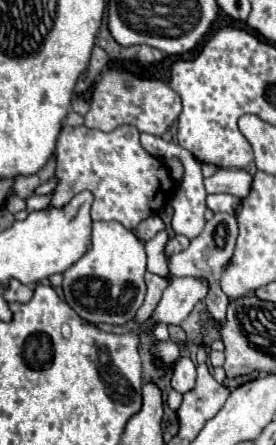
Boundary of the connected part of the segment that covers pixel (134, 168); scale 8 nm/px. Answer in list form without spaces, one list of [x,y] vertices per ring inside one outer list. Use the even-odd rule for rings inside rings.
[[[64,126],[58,148],[56,148],[56,188],[50,198],[52,208],[66,206],[76,194],[90,190],[94,194],[92,202],[92,220],[114,220],[126,226],[128,230],[134,230],[142,220],[146,220],[152,214],[158,214],[164,206],[164,200],[174,190],[174,180],[168,174],[168,168],[164,164],[158,164],[158,158],[148,154],[140,144],[140,132],[134,126],[118,126],[112,132],[102,130],[90,130],[86,126]]]

